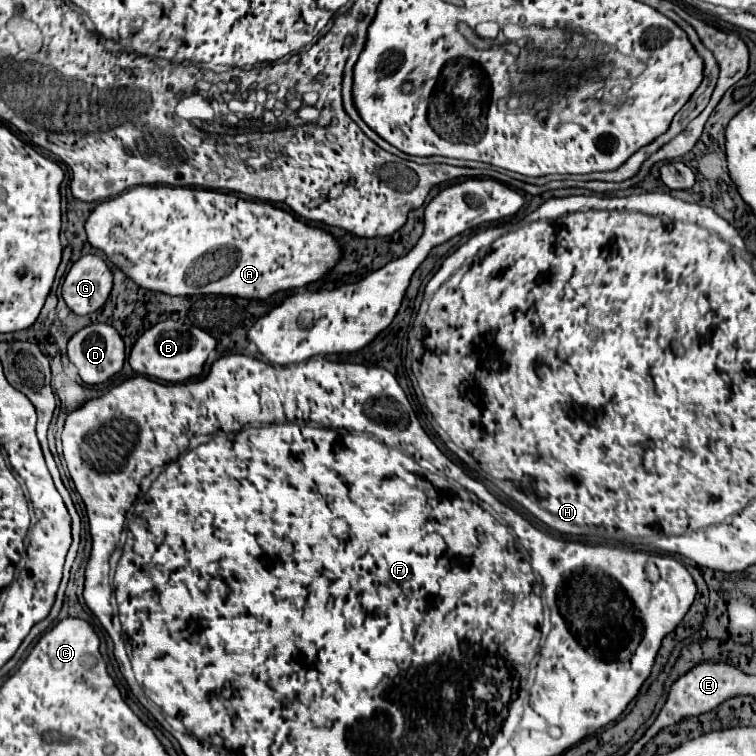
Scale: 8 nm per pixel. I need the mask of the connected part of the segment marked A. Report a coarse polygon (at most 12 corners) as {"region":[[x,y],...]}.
{"region":[[194,186],[100,202],[88,244],[136,286],[266,300],[336,238]]}

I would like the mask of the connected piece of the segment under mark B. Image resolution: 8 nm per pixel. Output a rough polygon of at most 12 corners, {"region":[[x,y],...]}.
{"region":[[164,320],[130,352],[136,374],[184,382],[202,372],[216,340]]}

